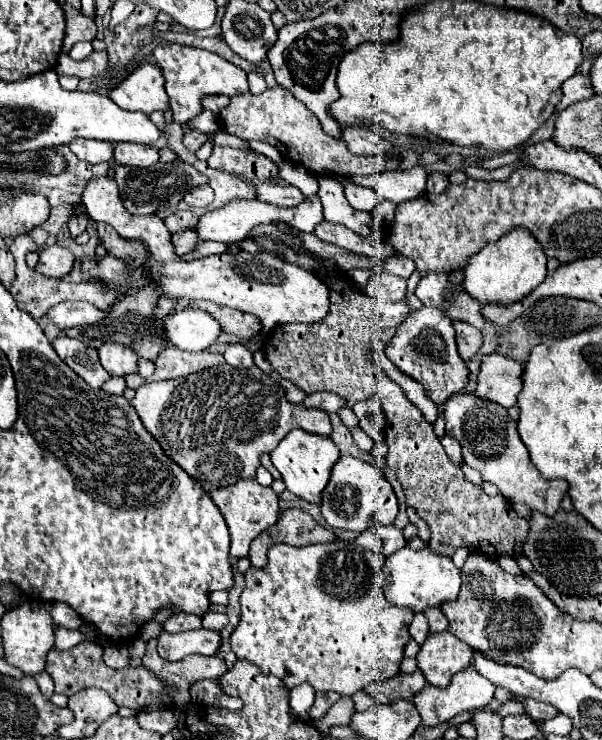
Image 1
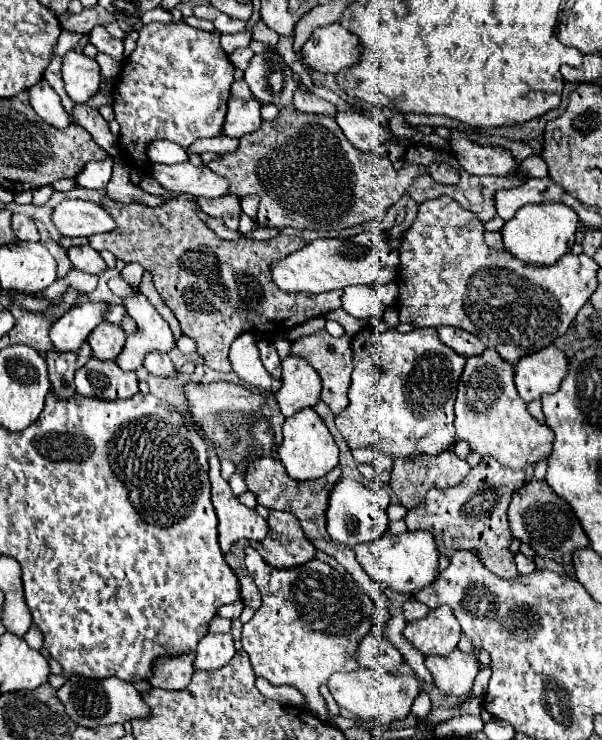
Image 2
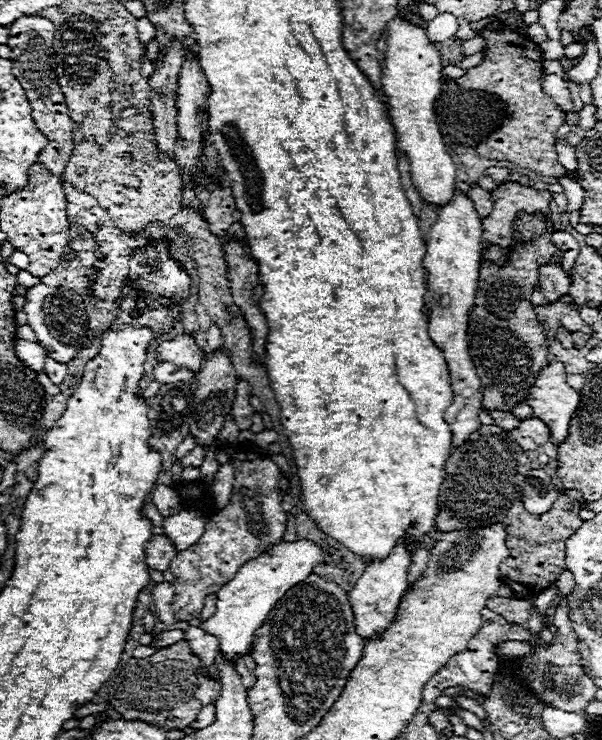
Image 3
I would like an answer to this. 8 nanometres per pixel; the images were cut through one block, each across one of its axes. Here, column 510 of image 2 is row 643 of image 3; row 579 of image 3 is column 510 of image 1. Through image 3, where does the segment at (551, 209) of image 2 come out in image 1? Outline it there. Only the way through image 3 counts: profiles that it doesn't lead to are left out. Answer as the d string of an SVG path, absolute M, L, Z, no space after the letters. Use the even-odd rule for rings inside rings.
M516 228L516 232L504 234L498 242L484 246L476 256L472 256L464 268L462 286L472 300L480 306L512 306L528 296L540 282L546 278L546 256L540 252L540 246L524 228Z

